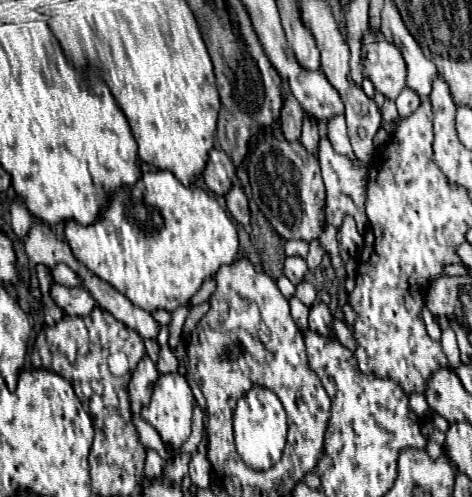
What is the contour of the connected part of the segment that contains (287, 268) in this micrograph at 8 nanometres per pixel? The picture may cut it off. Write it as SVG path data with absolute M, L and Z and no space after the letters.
M288 257L288 259L284 261L284 275L286 275L294 285L298 285L298 283L304 281L306 275L308 275L308 265L306 265L306 261L304 261L302 257Z

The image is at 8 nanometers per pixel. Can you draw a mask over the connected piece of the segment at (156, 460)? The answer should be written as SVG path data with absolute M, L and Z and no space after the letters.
M148 449L148 451L146 451L144 475L146 475L148 479L156 479L156 477L162 475L162 457L160 457L154 449Z

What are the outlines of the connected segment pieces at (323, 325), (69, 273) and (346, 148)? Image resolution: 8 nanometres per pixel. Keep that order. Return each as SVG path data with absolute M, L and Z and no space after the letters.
M314 303L310 307L308 323L310 323L310 331L316 331L316 333L328 337L332 331L332 313L330 313L328 305L326 303Z
M58 263L54 269L52 269L52 277L56 283L62 283L66 287L82 287L84 289L84 281L70 269L66 267L64 263Z
M336 117L336 119L332 119L332 123L328 123L328 139L330 139L330 143L332 143L332 147L334 147L334 151L338 155L348 157L350 161L356 159L354 151L350 147L348 135L346 135L346 121L344 121L344 117Z

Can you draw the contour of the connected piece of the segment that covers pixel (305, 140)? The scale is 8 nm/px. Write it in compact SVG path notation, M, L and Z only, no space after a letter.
M304 117L304 127L302 127L300 143L302 143L314 157L318 157L318 141L320 141L320 135L318 135L318 127L316 127L316 119Z

